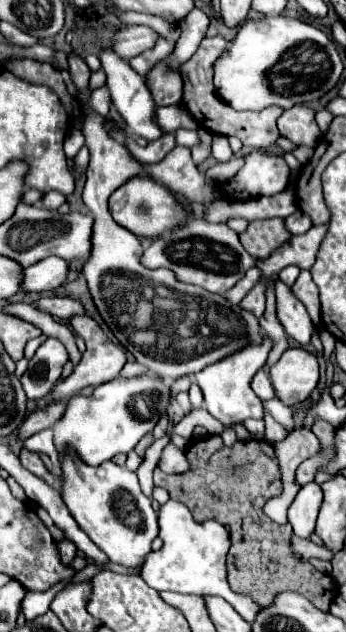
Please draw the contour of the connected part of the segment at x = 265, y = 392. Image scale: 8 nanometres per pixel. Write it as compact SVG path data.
M263 369L257 371L257 375L253 377L251 387L253 387L255 395L257 395L261 401L269 401L269 399L275 397L275 391L271 389L271 381L269 381L269 377L267 377L267 373L265 373Z

